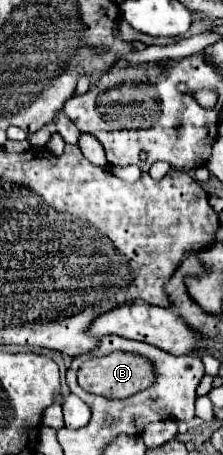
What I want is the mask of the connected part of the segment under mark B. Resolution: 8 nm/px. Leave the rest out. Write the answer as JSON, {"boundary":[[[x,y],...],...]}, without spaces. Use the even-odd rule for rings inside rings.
{"boundary":[[[111,352],[103,358],[91,358],[89,362],[85,362],[77,374],[79,386],[87,392],[105,396],[105,398],[125,398],[129,394],[137,394],[141,390],[145,390],[147,386],[151,386],[155,382],[157,374],[155,374],[155,366],[153,362],[145,360],[141,354],[133,354],[133,352]]]}

